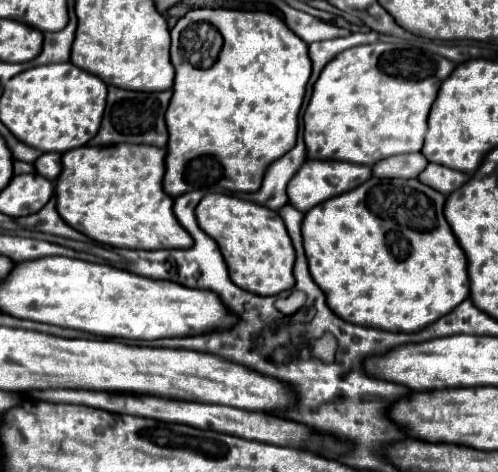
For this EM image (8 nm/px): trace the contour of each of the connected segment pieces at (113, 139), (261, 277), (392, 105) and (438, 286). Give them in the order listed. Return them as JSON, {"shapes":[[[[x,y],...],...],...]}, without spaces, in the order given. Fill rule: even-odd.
{"shapes":[[[[111,85],[101,129],[89,143],[91,145],[143,143],[143,145],[155,145],[155,147],[167,147],[169,133],[165,125],[165,111],[167,111],[171,93],[173,93],[171,89],[161,93],[135,93],[135,91],[125,91]]],[[[209,193],[197,205],[195,215],[199,227],[219,245],[231,281],[237,287],[255,295],[277,295],[281,291],[293,289],[295,249],[277,211],[269,211],[267,207],[261,207],[251,201],[241,201],[233,195]]],[[[371,43],[343,51],[337,55],[337,59],[329,61],[325,71],[321,71],[313,89],[313,97],[305,109],[303,123],[307,157],[375,165],[391,155],[421,151],[429,109],[441,83],[451,75],[453,69],[453,61],[409,43]]],[[[377,179],[327,199],[305,213],[301,233],[313,281],[321,287],[329,307],[345,321],[363,327],[413,333],[441,319],[469,297],[467,259],[443,215],[445,195],[425,187],[419,179]]]]}

